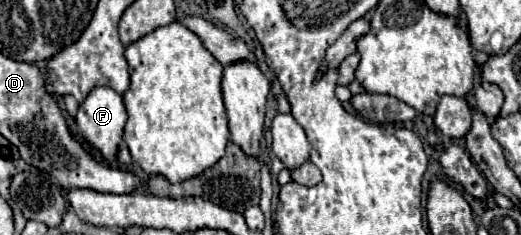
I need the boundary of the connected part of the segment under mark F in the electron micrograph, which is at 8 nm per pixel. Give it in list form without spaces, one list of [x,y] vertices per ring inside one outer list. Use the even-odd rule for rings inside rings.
[[[108,86],[92,88],[78,108],[76,124],[80,134],[96,146],[106,160],[114,160],[126,124],[122,96]]]

